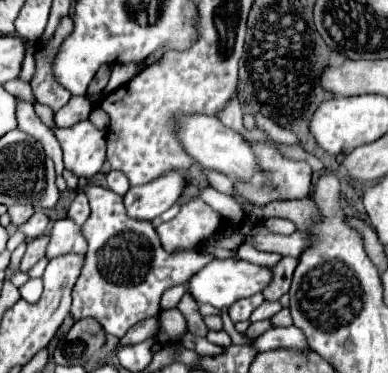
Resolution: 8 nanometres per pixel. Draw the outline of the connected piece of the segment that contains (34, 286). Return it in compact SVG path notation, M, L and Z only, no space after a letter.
M30 278L26 284L22 284L18 290L20 290L20 296L26 300L26 302L36 302L38 296L40 296L40 286L42 286L42 280L40 278Z

